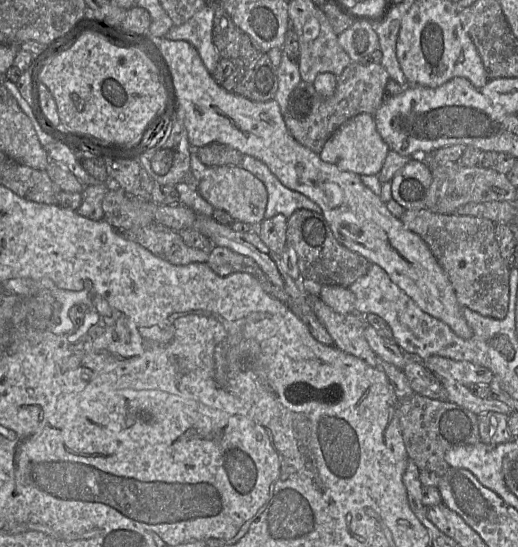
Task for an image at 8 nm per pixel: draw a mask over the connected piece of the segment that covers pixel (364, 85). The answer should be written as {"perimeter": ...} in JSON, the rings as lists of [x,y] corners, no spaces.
{"perimeter":[[[351,62],[337,76],[335,92],[330,97],[319,95],[312,83],[301,82],[289,96],[284,121],[290,134],[318,155],[331,135],[346,121],[361,113],[374,115],[385,99],[389,74],[381,64]]]}

